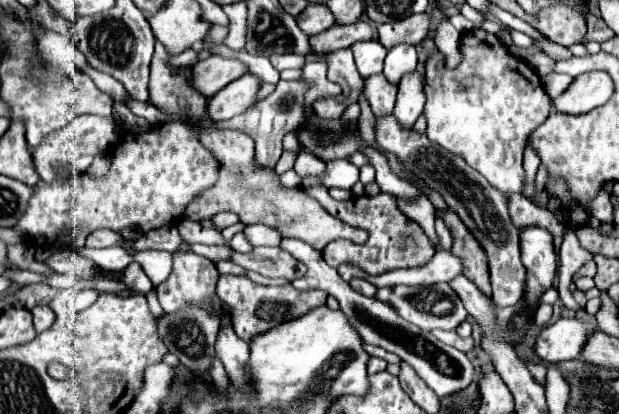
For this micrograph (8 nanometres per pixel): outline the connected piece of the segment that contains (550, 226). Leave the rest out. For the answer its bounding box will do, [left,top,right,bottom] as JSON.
[509,194,563,236]

